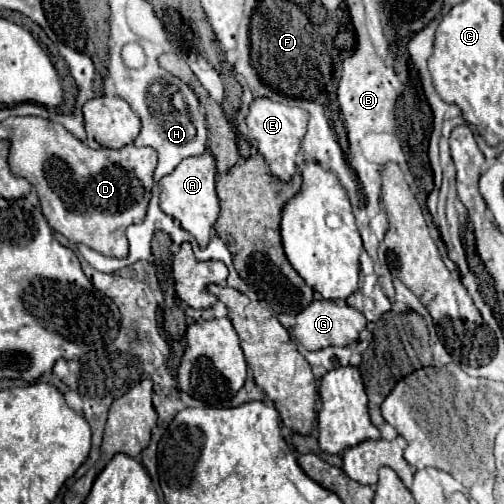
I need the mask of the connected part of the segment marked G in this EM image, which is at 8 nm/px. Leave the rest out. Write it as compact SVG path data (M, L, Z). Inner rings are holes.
M312 301L310 307L306 307L306 311L296 315L296 325L292 329L292 335L304 349L320 351L324 347L346 347L354 343L364 327L366 327L366 317L358 309L340 305L336 301Z

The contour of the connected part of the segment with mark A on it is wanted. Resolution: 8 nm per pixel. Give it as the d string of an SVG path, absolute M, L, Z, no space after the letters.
M208 151L204 155L184 159L170 175L162 177L158 183L160 209L166 215L170 215L172 219L176 219L184 231L194 235L200 249L204 249L208 245L212 227L214 227L214 223L218 219L218 211L220 211L214 183L216 183L216 163Z

